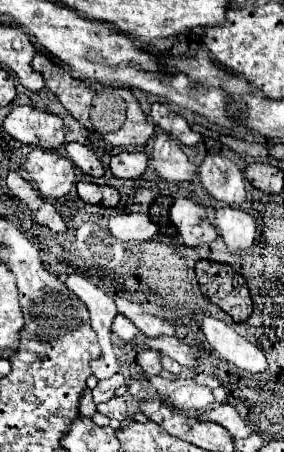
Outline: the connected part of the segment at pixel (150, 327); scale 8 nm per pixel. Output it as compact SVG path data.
M140 294L140 304L134 304L134 300L114 300L114 302L118 306L118 312L128 316L146 338L156 338L158 334L160 336L168 334L178 338L178 328L174 328L170 320L162 320L158 312L146 312L146 308L142 308L142 294Z

